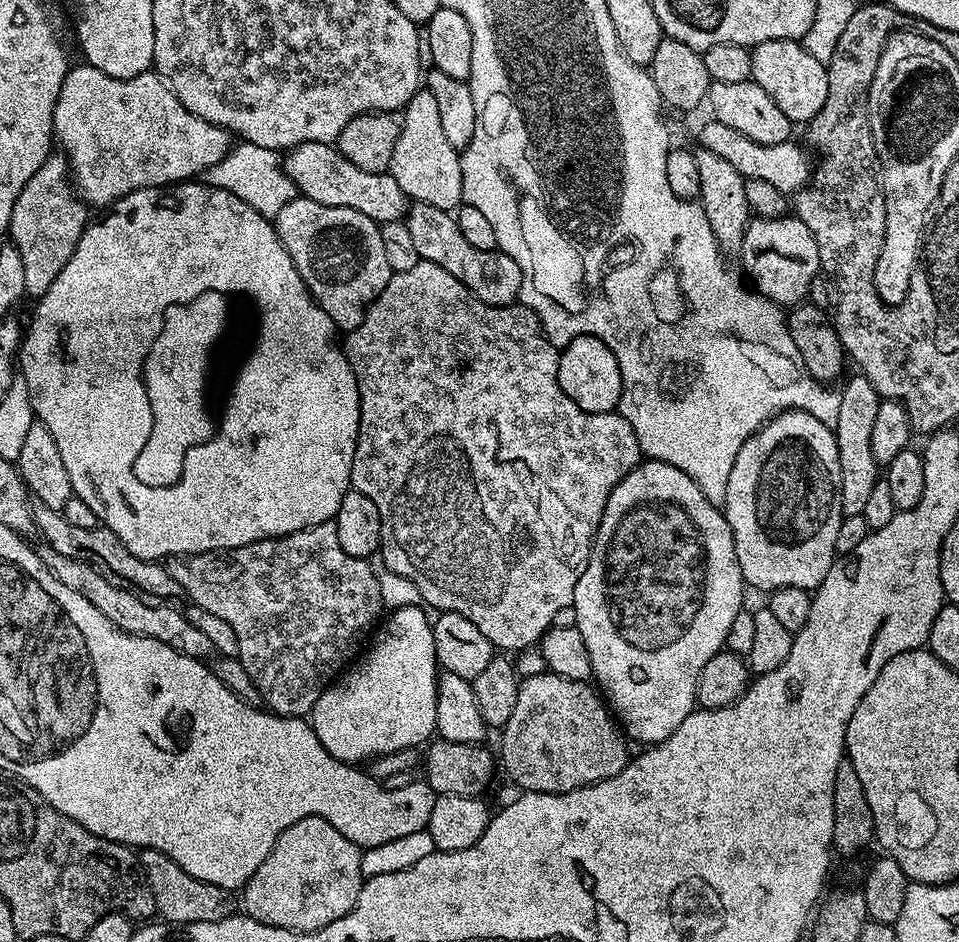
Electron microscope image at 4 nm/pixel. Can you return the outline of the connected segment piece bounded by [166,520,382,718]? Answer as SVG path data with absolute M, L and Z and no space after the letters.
M331 520L316 524L312 528L291 532L285 536L271 536L269 540L259 540L241 548L222 548L219 552L189 552L186 556L169 556L166 560L166 567L168 573L174 578L174 582L178 582L181 593L185 597L189 596L187 599L191 603L202 606L202 610L210 610L210 614L222 618L222 622L228 623L230 630L234 630L240 643L238 659L242 662L242 666L246 666L246 674L250 674L250 682L259 690L261 701L277 716L307 717L312 711L314 702L318 702L321 694L328 689L328 685L357 659L361 651L360 643L364 639L365 641L369 639L370 633L377 627L382 616L378 578L374 578L371 563L368 560L360 560L356 556L346 554L346 550L338 546L338 530Z

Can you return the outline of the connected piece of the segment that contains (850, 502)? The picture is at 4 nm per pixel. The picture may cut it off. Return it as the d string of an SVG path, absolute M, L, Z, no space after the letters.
M850 376L843 381L844 388L839 389L838 422L834 425L834 431L840 467L840 511L844 516L859 516L863 513L877 480L882 476L881 465L877 464L870 447L870 433L878 418L878 406L882 397L876 393L874 386L870 386L865 376Z

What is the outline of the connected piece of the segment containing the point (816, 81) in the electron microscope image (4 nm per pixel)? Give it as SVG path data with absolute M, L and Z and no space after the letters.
M771 40L755 45L752 54L752 80L782 109L793 125L804 126L822 110L828 93L828 70L825 61L814 58L800 40Z

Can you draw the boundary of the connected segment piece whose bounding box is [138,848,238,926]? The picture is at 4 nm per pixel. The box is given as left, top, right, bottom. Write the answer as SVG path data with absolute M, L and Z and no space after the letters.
M153 848L143 849L138 856L140 867L144 870L144 877L150 886L150 894L154 894L156 912L161 921L173 926L183 926L194 922L222 922L222 918L237 915L238 900L229 889L214 886L205 880L194 878L178 866L166 854Z

